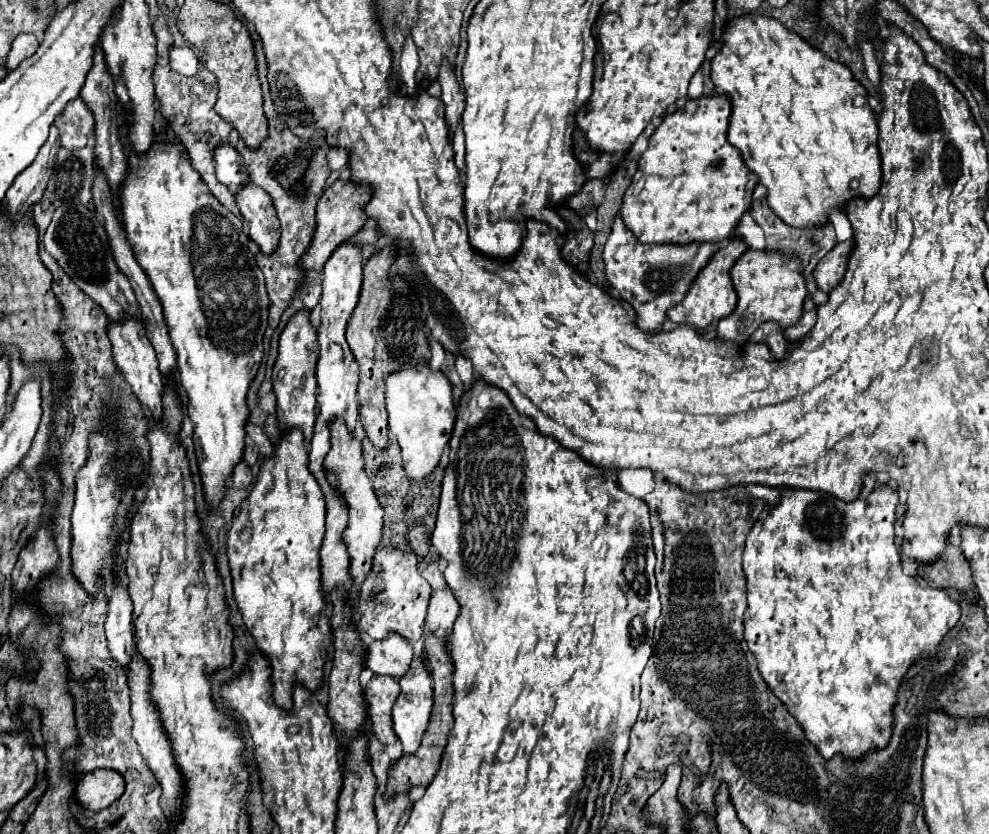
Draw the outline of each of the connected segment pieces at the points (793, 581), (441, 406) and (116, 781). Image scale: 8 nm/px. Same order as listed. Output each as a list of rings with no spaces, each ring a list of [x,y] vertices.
[[[887,485],[877,487],[865,501],[851,501],[851,503],[839,501],[819,491],[787,489],[785,493],[781,489],[779,505],[771,507],[769,515],[763,515],[763,519],[755,523],[745,543],[743,573],[747,579],[747,611],[745,611],[743,627],[745,627],[747,645],[757,661],[759,673],[765,679],[767,687],[775,693],[775,697],[783,701],[783,705],[787,705],[787,711],[797,719],[797,723],[805,731],[807,741],[813,743],[819,755],[827,761],[833,759],[833,755],[837,753],[841,753],[847,761],[857,761],[865,753],[869,753],[869,749],[887,747],[893,733],[893,707],[897,705],[897,693],[905,673],[919,659],[935,659],[939,643],[961,617],[959,603],[951,601],[951,597],[943,589],[931,589],[931,587],[921,589],[913,577],[901,571],[899,549],[893,541],[893,523],[895,523],[897,503],[899,503],[897,491],[893,491]]]
[[[405,363],[403,371],[387,377],[385,403],[389,413],[389,431],[401,447],[407,479],[419,483],[429,477],[439,465],[441,455],[453,433],[455,405],[451,385],[443,373],[431,371],[425,363]]]
[[[95,769],[79,779],[75,787],[75,799],[81,811],[85,815],[91,815],[115,803],[123,795],[123,789],[125,781],[119,773],[107,769]]]

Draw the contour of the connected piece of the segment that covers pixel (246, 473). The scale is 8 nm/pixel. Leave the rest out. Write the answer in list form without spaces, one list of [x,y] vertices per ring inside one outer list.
[[[241,461],[241,463],[235,467],[231,481],[233,481],[233,487],[237,487],[237,489],[247,489],[247,487],[253,485],[253,473],[251,473],[251,469]]]

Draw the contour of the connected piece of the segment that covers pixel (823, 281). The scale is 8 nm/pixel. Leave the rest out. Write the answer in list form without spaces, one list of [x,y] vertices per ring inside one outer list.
[[[849,239],[849,241],[843,241],[843,243],[837,243],[821,261],[819,265],[815,267],[813,271],[813,277],[817,281],[817,287],[825,293],[829,293],[835,285],[839,285],[845,277],[845,271],[847,271],[847,261],[851,257],[851,249],[855,247],[855,241]]]

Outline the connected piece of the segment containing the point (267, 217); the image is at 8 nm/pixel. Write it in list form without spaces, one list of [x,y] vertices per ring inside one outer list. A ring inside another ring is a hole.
[[[243,185],[235,195],[237,207],[249,225],[249,239],[255,241],[263,255],[271,255],[279,245],[279,219],[273,209],[271,197],[259,185]]]

